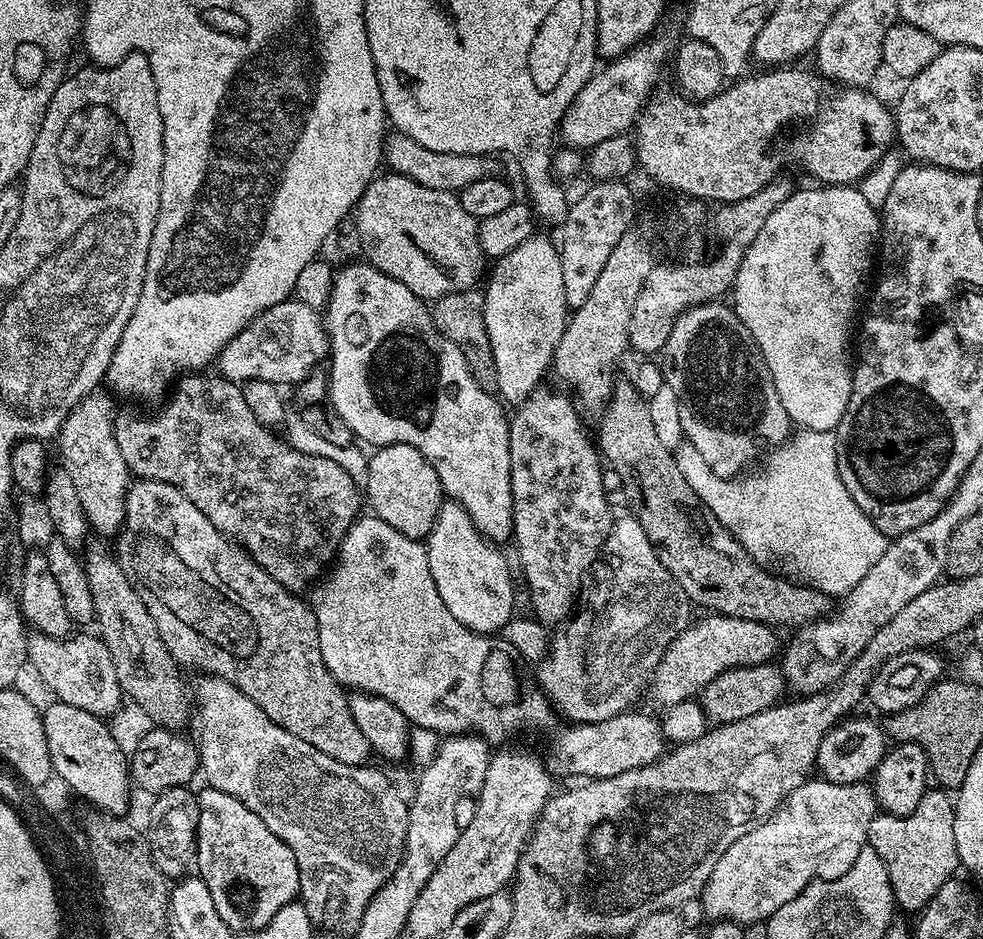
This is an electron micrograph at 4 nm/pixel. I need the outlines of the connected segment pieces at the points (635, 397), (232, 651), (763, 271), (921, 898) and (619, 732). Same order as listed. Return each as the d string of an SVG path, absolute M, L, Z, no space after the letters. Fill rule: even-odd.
M620 378L612 385L612 396L608 399L608 405L605 406L603 412L599 413L598 420L600 420L598 447L601 457L606 461L609 469L612 467L616 472L624 472L626 479L633 480L632 492L636 495L636 509L634 509L636 521L642 526L652 547L656 549L656 556L662 562L662 566L670 570L674 582L682 586L686 598L697 609L704 608L700 610L707 610L709 613L722 616L760 620L769 626L785 624L789 630L802 628L805 624L813 624L833 611L833 597L803 582L791 584L780 576L771 576L764 569L767 567L757 562L733 538L732 532L726 530L722 522L718 522L716 515L700 501L698 494L694 494L690 482L686 482L673 449L668 448L666 442L659 440L650 419L647 399L638 394L635 383L631 379Z
M139 478L129 483L124 527L115 537L114 551L128 581L136 585L146 602L146 610L150 610L150 618L154 618L158 634L162 634L162 642L166 642L177 664L185 669L197 664L201 673L221 676L238 686L242 694L266 710L274 723L290 730L294 738L310 742L314 750L322 750L322 754L330 754L338 762L361 766L369 763L368 756L373 755L373 750L350 714L348 692L326 670L326 662L322 662L318 622L309 601L266 574L252 555L230 537L223 536L218 526L178 486Z
M819 186L820 188L804 188L793 191L790 198L786 198L786 202L782 202L782 206L778 206L778 210L774 210L774 214L770 214L770 218L766 218L766 223L762 225L762 230L758 230L758 238L754 238L754 242L750 242L750 246L746 250L746 254L742 258L742 262L738 266L738 274L736 280L730 289L730 303L736 309L738 318L746 326L746 330L750 330L750 334L754 338L754 342L758 346L758 350L762 354L762 358L766 362L766 366L770 370L770 374L774 378L774 386L778 390L778 398L782 398L782 406L786 406L786 414L793 422L797 429L807 430L809 432L832 432L842 422L842 414L846 414L846 406L850 406L850 394L852 393L852 374L854 371L853 361L848 361L848 343L852 340L852 323L857 323L858 313L861 311L860 299L864 296L864 287L868 284L868 275L872 272L872 251L878 248L878 237L880 235L880 217L877 209L872 208L870 203L863 197L859 187L856 186Z
M944 790L925 791L924 797L910 814L889 816L878 814L870 822L867 847L882 858L890 878L895 907L904 912L919 913L941 886L957 875L961 867L958 844L954 836L955 803Z
M629 710L619 712L606 722L593 724L565 723L548 740L546 767L560 776L584 776L588 780L614 778L614 774L626 774L626 770L652 764L666 751L666 739L661 721L644 712Z

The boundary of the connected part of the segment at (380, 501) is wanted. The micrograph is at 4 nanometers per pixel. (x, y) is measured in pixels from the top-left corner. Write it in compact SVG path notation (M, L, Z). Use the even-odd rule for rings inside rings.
M385 444L377 447L368 459L368 483L366 500L372 503L371 511L382 522L390 522L394 530L406 534L406 538L423 541L430 534L440 513L440 505L446 497L438 482L434 466L414 446Z

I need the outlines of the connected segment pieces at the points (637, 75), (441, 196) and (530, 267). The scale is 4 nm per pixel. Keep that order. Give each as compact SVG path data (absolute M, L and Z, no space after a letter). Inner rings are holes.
M653 34L641 44L635 44L624 56L605 63L578 90L574 102L564 112L558 136L569 148L589 150L608 138L625 134L640 119L645 104L649 103L652 87L660 76L660 64L669 63L674 43L668 36ZM604 68L604 69L603 69Z
M389 171L388 176L384 175L377 175L375 180L368 183L354 209L354 236L355 239L360 239L360 244L368 255L365 256L367 263L402 282L402 286L409 288L425 302L434 302L446 294L477 287L486 272L486 257L480 245L480 226L474 217L462 210L459 195L432 190L393 171Z
M540 234L532 235L493 264L495 266L493 270L491 267L487 277L488 284L486 280L483 291L483 317L486 319L486 330L494 353L495 369L498 372L497 393L505 403L517 404L541 385L544 374L546 376L551 369L553 355L565 332L568 303L566 290L563 289L562 264L557 245Z

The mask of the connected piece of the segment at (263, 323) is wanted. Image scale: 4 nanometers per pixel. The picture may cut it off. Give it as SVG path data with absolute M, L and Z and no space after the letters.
M289 298L258 314L234 338L218 357L219 375L228 380L261 380L277 386L302 383L329 355L328 330L321 313L301 300Z

